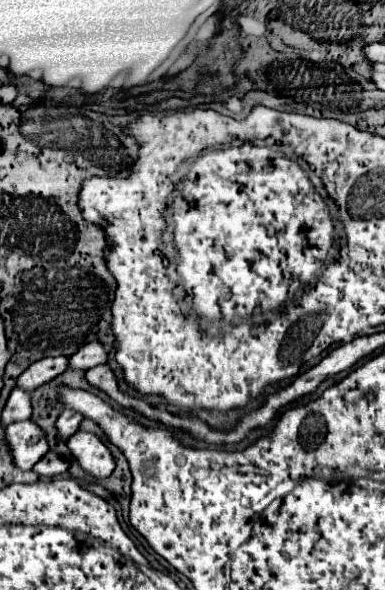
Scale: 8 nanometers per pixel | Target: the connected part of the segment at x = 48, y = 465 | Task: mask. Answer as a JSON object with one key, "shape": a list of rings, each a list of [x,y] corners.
{"shape":[[[47,452],[35,466],[33,466],[33,472],[39,474],[39,476],[57,476],[57,474],[63,474],[67,472],[69,468],[69,462],[63,460],[61,456],[57,456],[55,452]]]}

